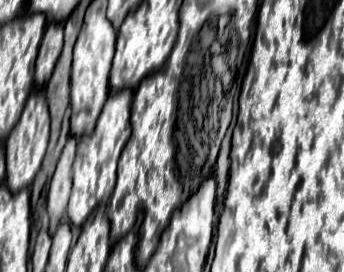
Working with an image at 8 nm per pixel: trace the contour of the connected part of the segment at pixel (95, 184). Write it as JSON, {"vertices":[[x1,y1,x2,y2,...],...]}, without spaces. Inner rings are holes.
{"vertices":[[110,90,108,100,100,112,100,118,96,122,96,128,90,136,82,136,78,140,76,160,74,160,74,184,72,194,68,200,68,220,74,226,82,226,88,214,96,208,98,202,108,200,112,196,114,184,116,184,116,166,122,148,126,146,130,138,130,104,132,104,132,90]]}

